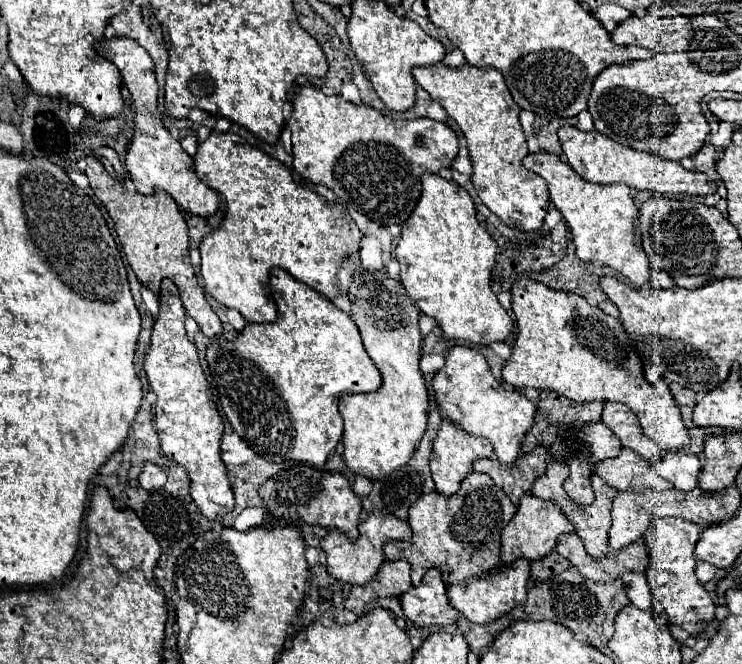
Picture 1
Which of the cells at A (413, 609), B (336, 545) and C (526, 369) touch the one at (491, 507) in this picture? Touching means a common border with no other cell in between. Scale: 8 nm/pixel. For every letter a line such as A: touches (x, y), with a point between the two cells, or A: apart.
A: touches (440, 575)
B: touches (397, 540)
C: apart

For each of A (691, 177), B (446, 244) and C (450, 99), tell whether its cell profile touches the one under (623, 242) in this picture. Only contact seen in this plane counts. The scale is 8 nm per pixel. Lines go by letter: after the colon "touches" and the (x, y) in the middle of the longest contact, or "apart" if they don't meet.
A: touches (594, 182)
B: apart
C: touches (538, 175)

